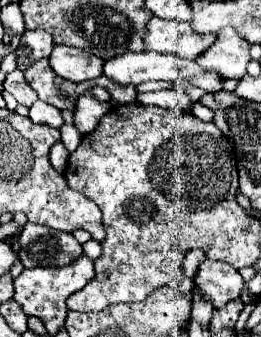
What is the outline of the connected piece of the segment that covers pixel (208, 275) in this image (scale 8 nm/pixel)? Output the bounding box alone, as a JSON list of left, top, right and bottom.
[195,259,243,307]

